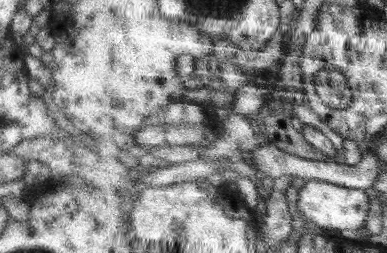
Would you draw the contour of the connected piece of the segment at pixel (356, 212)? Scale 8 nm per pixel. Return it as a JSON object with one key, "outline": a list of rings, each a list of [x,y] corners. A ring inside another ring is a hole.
{"outline":[[[311,180],[306,181],[299,193],[299,211],[323,229],[336,229],[351,235],[367,227],[367,217],[371,213],[371,197],[365,190],[342,187],[323,180]]]}

